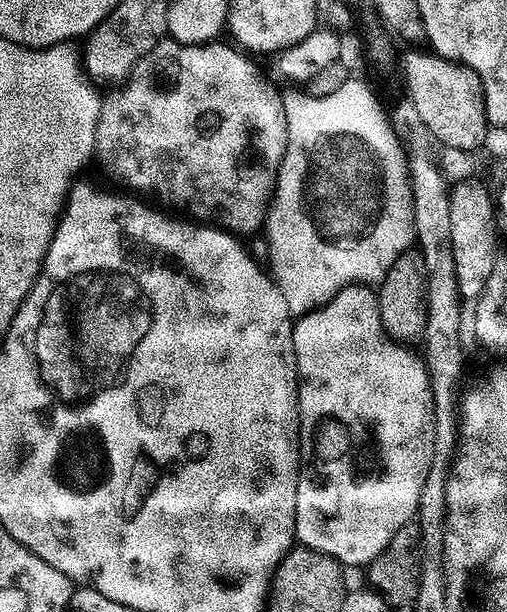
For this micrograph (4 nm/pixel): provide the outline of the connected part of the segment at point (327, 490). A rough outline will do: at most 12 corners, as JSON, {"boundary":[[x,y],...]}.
{"boundary":[[370,285],[294,319],[295,540],[366,568],[433,460]]}

